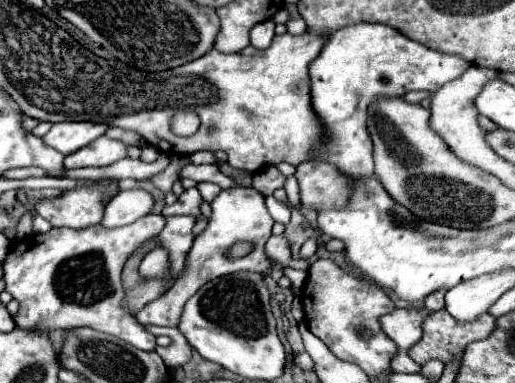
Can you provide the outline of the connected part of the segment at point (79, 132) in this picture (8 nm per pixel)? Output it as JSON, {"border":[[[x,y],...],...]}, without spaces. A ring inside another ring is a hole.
{"border":[[[54,123],[52,129],[44,135],[44,143],[60,151],[62,155],[74,153],[76,149],[86,147],[94,139],[102,137],[106,133],[108,125],[98,125],[98,123]]]}

